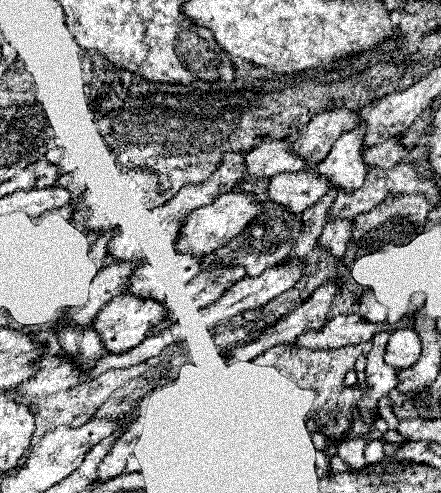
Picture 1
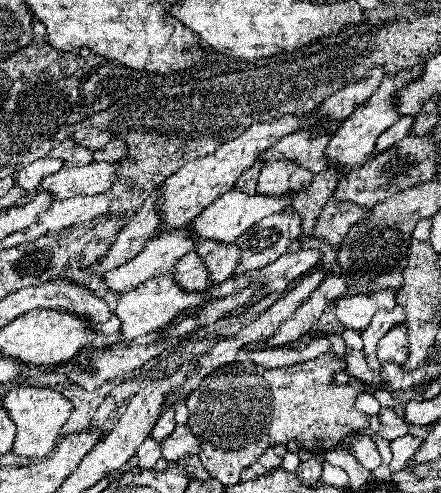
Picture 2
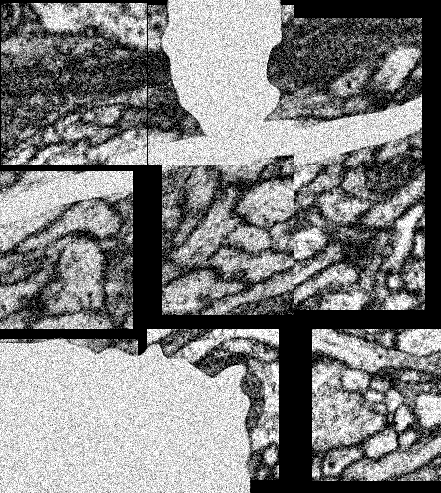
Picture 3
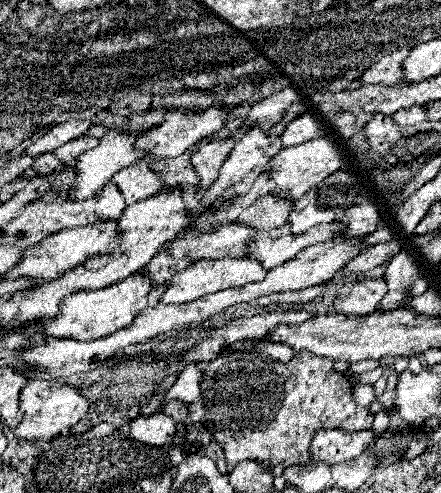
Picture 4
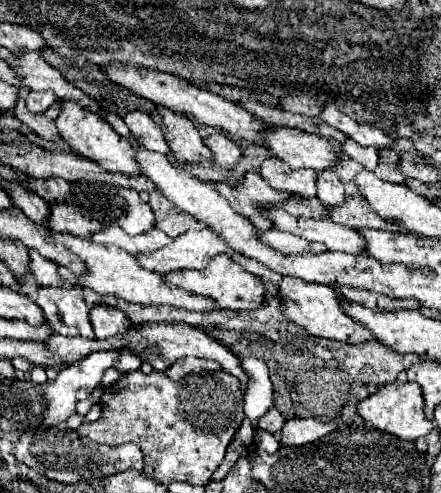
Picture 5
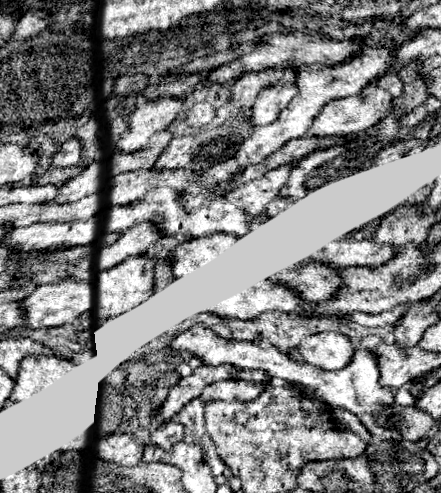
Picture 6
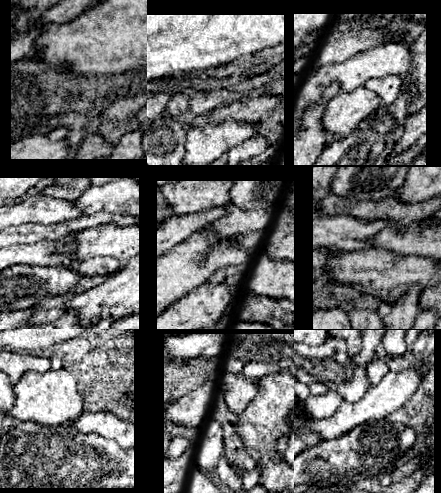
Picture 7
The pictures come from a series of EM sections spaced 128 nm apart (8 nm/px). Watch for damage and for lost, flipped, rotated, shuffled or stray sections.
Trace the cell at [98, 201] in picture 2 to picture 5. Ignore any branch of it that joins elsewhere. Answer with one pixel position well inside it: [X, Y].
[277, 176]

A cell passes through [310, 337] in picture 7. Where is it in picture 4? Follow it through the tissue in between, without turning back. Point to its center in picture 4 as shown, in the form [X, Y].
[360, 298]

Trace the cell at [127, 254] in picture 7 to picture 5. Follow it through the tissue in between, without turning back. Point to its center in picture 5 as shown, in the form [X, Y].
[416, 252]

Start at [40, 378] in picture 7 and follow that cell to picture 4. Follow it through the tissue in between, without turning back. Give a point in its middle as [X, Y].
[50, 408]

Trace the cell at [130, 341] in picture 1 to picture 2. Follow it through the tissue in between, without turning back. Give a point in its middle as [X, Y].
[151, 306]

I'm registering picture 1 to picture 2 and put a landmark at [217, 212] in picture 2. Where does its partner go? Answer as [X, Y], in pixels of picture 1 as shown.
[238, 202]

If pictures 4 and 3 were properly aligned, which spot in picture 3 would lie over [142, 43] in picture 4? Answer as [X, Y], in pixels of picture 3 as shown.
[127, 51]

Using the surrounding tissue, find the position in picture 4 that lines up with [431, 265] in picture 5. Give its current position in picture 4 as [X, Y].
[18, 257]

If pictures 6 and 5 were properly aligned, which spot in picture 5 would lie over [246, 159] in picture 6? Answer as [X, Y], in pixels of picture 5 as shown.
[167, 178]

